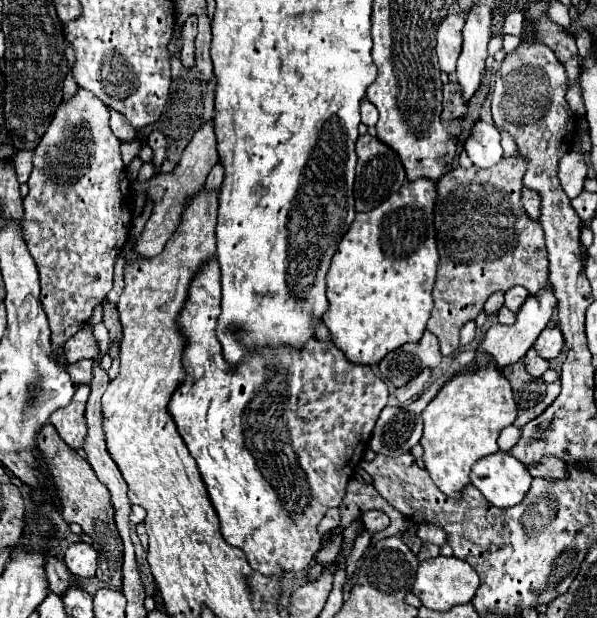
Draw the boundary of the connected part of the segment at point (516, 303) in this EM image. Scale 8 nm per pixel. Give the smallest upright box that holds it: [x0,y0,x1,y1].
[505,286,529,314]

